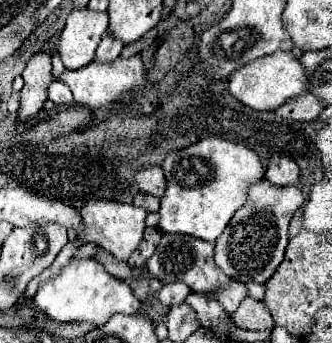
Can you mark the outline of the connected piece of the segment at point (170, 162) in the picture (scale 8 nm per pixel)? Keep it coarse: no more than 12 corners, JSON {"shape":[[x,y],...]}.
{"shape":[[206,137],[162,167],[162,233],[216,241],[264,177],[252,149]]}

